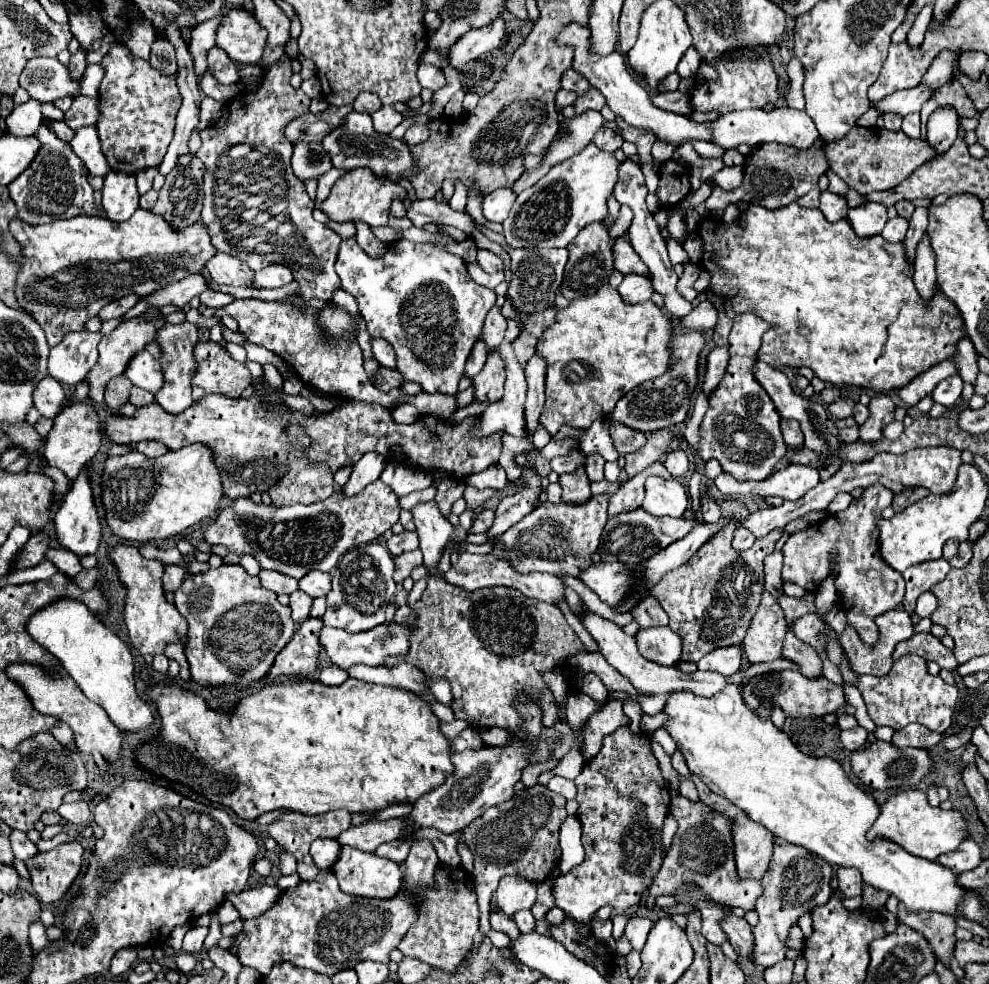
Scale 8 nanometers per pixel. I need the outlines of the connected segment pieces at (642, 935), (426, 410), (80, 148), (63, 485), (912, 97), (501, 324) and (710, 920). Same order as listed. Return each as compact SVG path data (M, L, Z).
M632 916L632 918L628 920L624 936L628 938L628 942L630 942L632 950L640 952L640 950L644 948L644 944L646 944L646 936L648 936L650 928L652 928L652 922L650 922L648 918L638 918L638 916Z
M426 392L416 394L408 402L414 404L422 414L432 414L432 416L442 418L442 420L450 420L454 416L454 412L460 408L458 402L456 402L456 396L426 394Z
M78 128L70 146L82 158L82 162L86 164L92 176L104 178L110 172L110 166L106 164L106 156L98 144L96 128Z
M46 466L42 472L56 482L54 484L54 500L56 500L54 504L58 504L62 500L62 496L66 494L66 490L68 490L68 478L58 468L52 468L52 466Z
M920 84L920 86L910 88L910 90L894 92L874 106L880 112L896 112L900 116L906 116L906 114L912 114L912 112L920 112L920 108L932 98L932 94L934 94L932 88L928 88L926 84Z
M494 306L488 316L486 316L486 322L484 322L484 328L482 328L482 340L486 342L488 346L488 352L496 350L498 344L504 340L504 330L506 330L506 316L502 316L502 308Z
M704 906L702 908L702 934L706 936L708 942L712 944L724 944L726 940L726 932L722 932L722 916L726 916L728 912L720 906Z

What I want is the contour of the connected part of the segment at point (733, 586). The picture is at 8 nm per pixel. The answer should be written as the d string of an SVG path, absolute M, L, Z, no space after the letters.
M729 517L728 519L730 523L725 528L722 528L722 532L714 534L706 544L702 544L702 548L686 564L682 564L674 572L668 572L650 590L650 594L654 594L654 598L662 604L662 608L670 616L670 624L668 626L674 632L680 634L680 638L682 638L682 660L688 660L688 662L698 662L708 652L712 652L712 650L716 650L720 646L740 646L742 644L742 640L746 636L746 628L750 626L750 620L752 620L754 612L758 610L758 604L760 604L760 598L762 598L762 590L764 590L764 558L774 552L776 542L784 534L784 530L776 528L776 530L768 532L764 538L758 538L754 542L754 546L748 548L746 552L734 552L732 540L739 520L735 517Z

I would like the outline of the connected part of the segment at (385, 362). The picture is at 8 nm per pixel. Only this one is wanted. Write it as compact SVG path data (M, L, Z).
M382 338L372 340L372 352L374 352L374 358L376 358L382 366L396 370L394 348L390 348L390 344L386 344L386 340L382 340Z

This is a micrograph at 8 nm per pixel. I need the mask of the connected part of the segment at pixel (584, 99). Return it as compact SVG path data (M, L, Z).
M590 88L584 96L580 96L576 102L576 114L584 112L584 110L602 110L606 106L606 102L602 100L602 94L596 92L596 88Z

